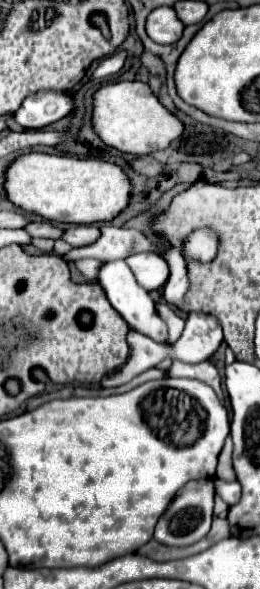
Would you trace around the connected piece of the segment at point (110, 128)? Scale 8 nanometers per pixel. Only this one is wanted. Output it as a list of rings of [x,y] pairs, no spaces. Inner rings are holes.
[[[115,82],[99,88],[93,102],[93,128],[107,146],[135,156],[165,150],[183,134],[183,122],[157,100],[145,82]]]

